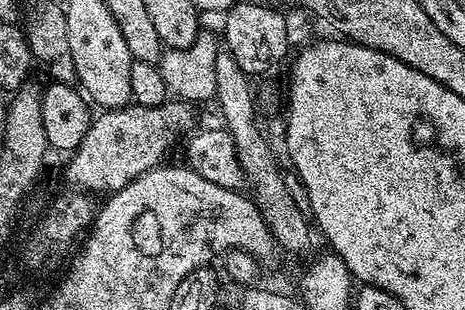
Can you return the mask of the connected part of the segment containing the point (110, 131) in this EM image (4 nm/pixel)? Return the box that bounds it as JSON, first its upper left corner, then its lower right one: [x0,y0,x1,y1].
[66,100,195,192]

